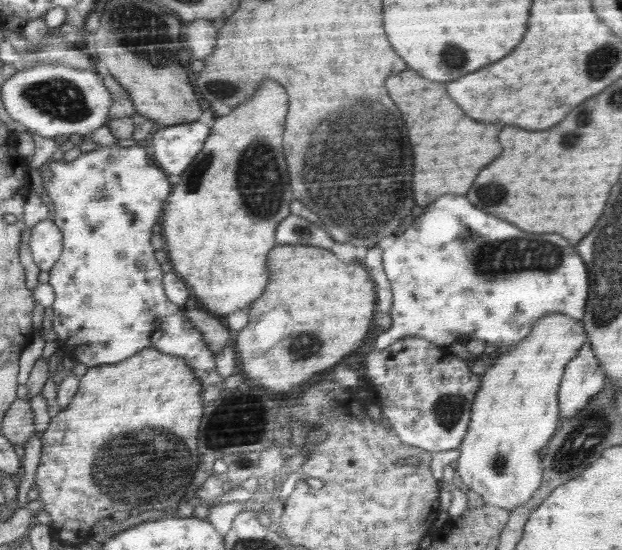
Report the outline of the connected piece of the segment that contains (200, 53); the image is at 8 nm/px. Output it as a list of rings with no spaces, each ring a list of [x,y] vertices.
[[[207,19],[189,21],[185,24],[187,26],[184,26],[182,33],[187,40],[187,44],[184,48],[191,52],[194,59],[203,60],[207,58],[216,47],[218,29],[212,21]]]

